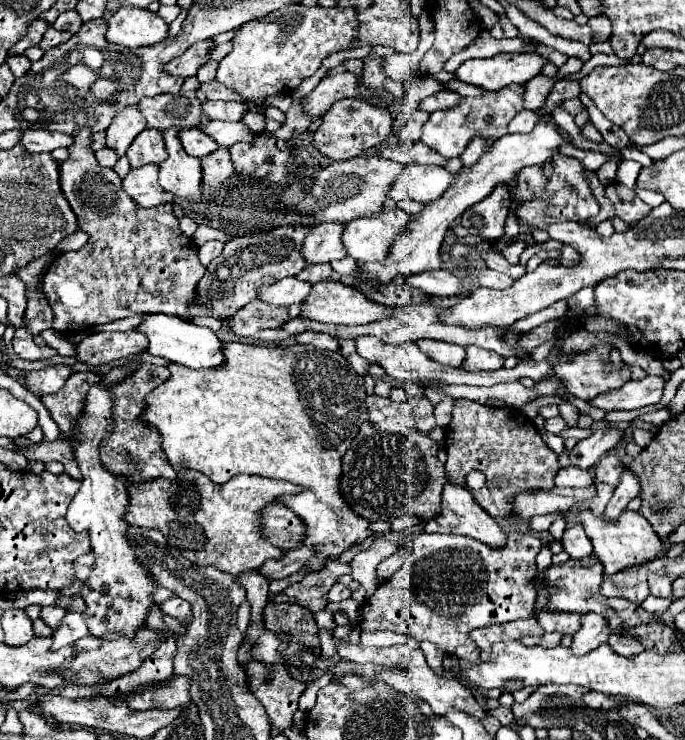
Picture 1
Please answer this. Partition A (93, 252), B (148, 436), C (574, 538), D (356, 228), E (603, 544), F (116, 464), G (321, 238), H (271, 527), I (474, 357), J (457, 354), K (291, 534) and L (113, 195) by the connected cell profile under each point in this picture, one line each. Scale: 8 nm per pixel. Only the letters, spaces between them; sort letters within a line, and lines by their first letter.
A L
B F
C
D
E
G
H K
I
J

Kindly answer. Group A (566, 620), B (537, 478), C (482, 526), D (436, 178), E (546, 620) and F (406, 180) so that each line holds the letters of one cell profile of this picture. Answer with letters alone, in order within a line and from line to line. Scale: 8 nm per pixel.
A E
B
C
D F

